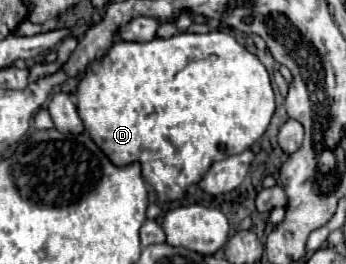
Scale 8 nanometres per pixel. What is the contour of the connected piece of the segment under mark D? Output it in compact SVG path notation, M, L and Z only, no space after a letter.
M219 30L207 34L181 32L151 42L117 40L101 62L93 62L85 70L75 96L79 116L93 142L115 166L139 162L143 178L157 190L161 202L181 198L187 186L197 184L213 162L251 148L275 112L275 94L265 66L231 34Z

